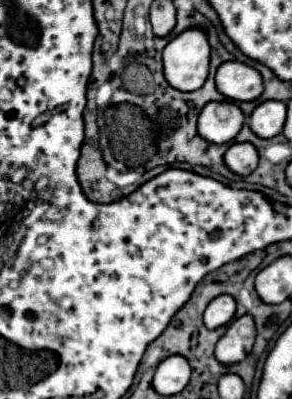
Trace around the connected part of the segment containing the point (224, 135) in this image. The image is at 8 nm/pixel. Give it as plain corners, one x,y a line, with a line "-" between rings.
210,101
198,117
198,133
212,143
232,141
244,125
242,109
232,101

